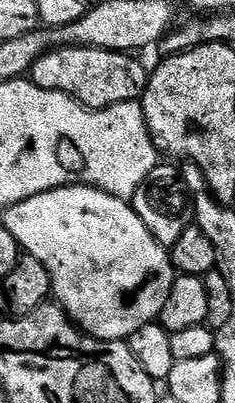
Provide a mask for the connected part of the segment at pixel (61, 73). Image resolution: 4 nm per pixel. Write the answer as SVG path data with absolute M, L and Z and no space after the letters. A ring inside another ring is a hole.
M64 46L61 50L51 50L34 64L31 80L39 88L63 92L76 102L82 102L90 110L102 110L115 104L138 101L145 94L150 71L140 62L140 57L120 50L100 50L94 46Z

